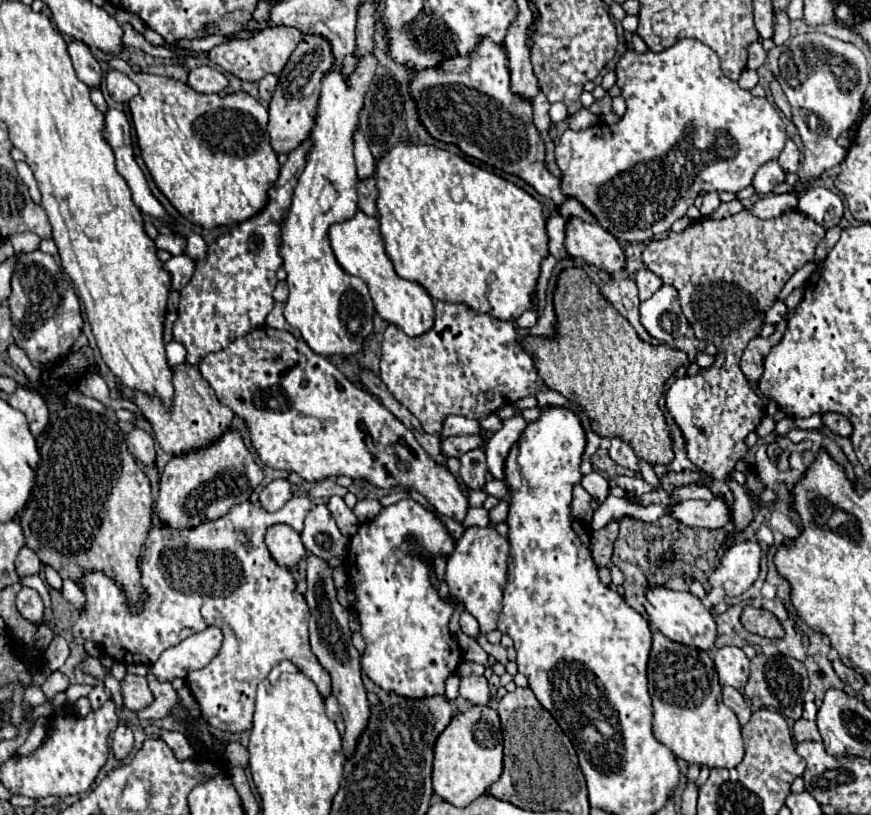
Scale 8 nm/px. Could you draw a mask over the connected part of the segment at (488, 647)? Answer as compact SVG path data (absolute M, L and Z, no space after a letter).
M480 634L477 638L475 638L475 640L488 653L488 655L495 657L498 662L503 665L508 663L507 649L501 644L489 643L483 634Z

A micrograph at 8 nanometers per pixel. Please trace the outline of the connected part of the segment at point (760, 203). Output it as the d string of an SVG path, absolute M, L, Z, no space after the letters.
M767 194L751 206L751 214L757 218L771 218L787 212L787 208L797 208L795 194Z

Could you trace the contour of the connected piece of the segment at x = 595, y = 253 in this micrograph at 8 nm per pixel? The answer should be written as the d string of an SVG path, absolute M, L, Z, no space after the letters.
M579 218L567 220L565 250L573 258L583 258L587 264L597 266L603 272L617 272L625 266L625 252L621 244L599 228L599 224L587 224Z

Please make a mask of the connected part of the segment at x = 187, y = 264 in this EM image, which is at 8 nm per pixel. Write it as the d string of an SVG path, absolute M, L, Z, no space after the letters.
M187 254L181 256L173 256L163 264L163 270L169 272L171 276L171 284L169 290L183 290L187 286L187 280L191 280L191 272L193 272L193 260Z

